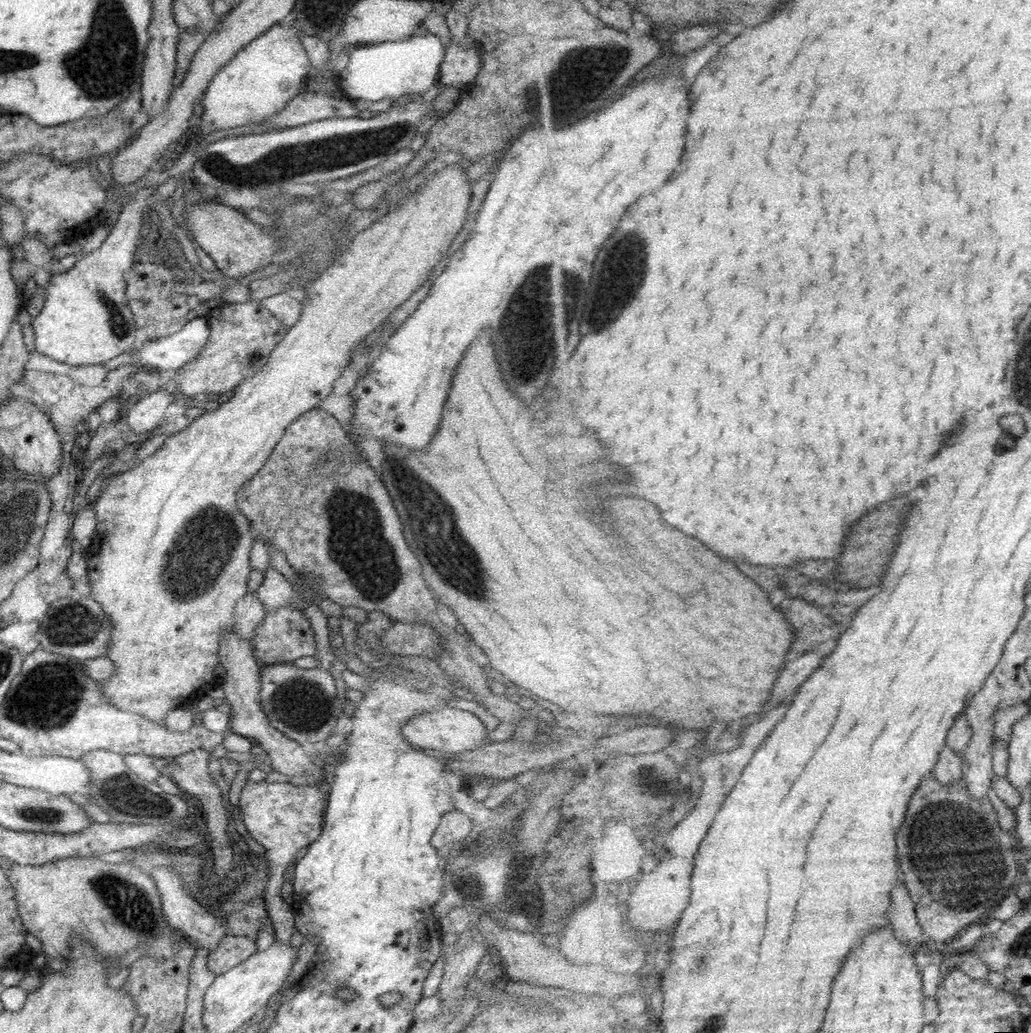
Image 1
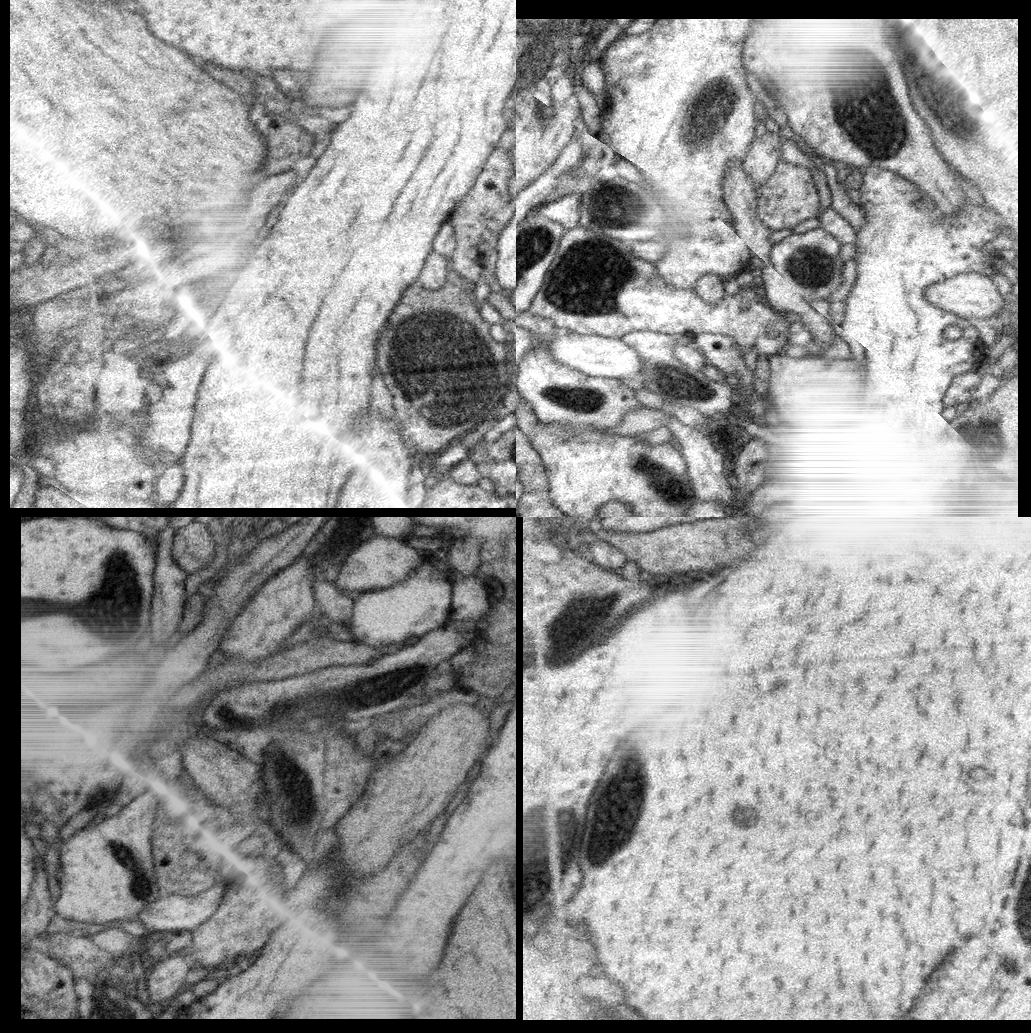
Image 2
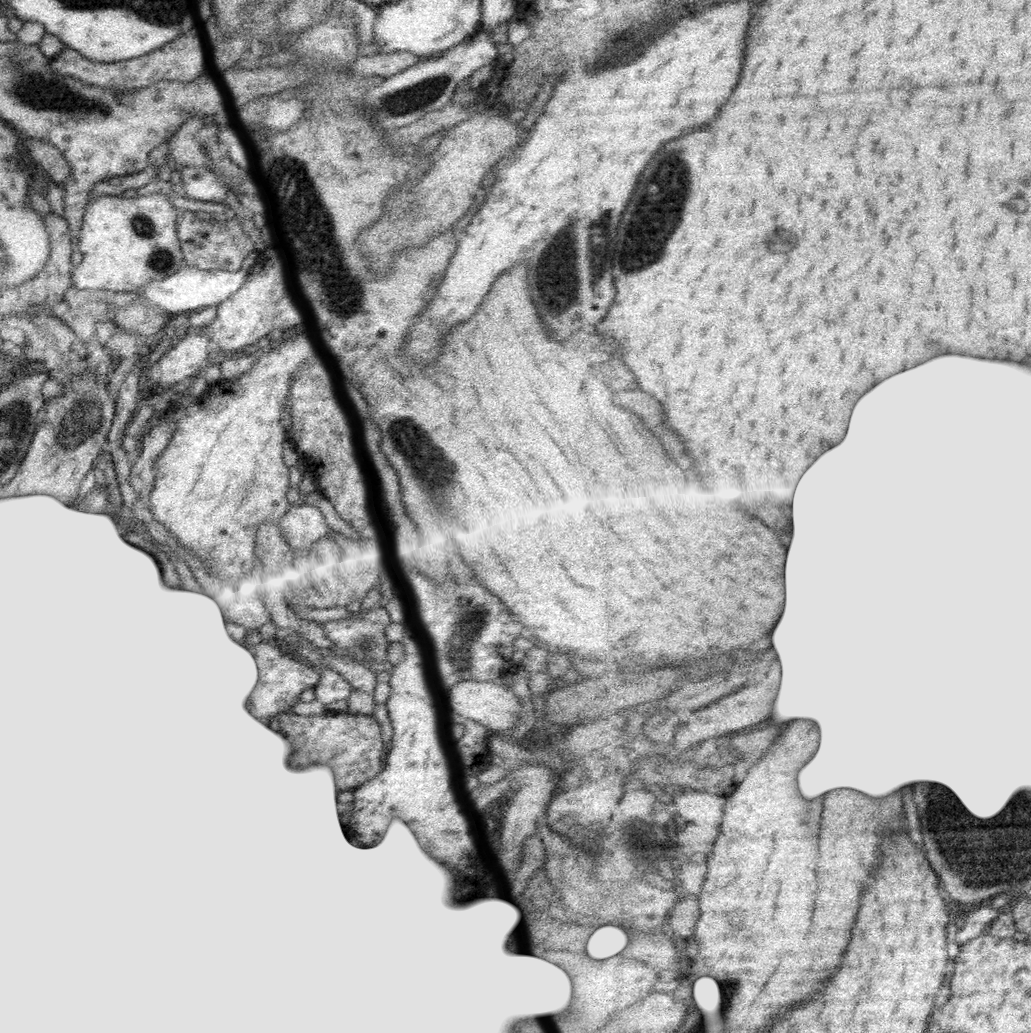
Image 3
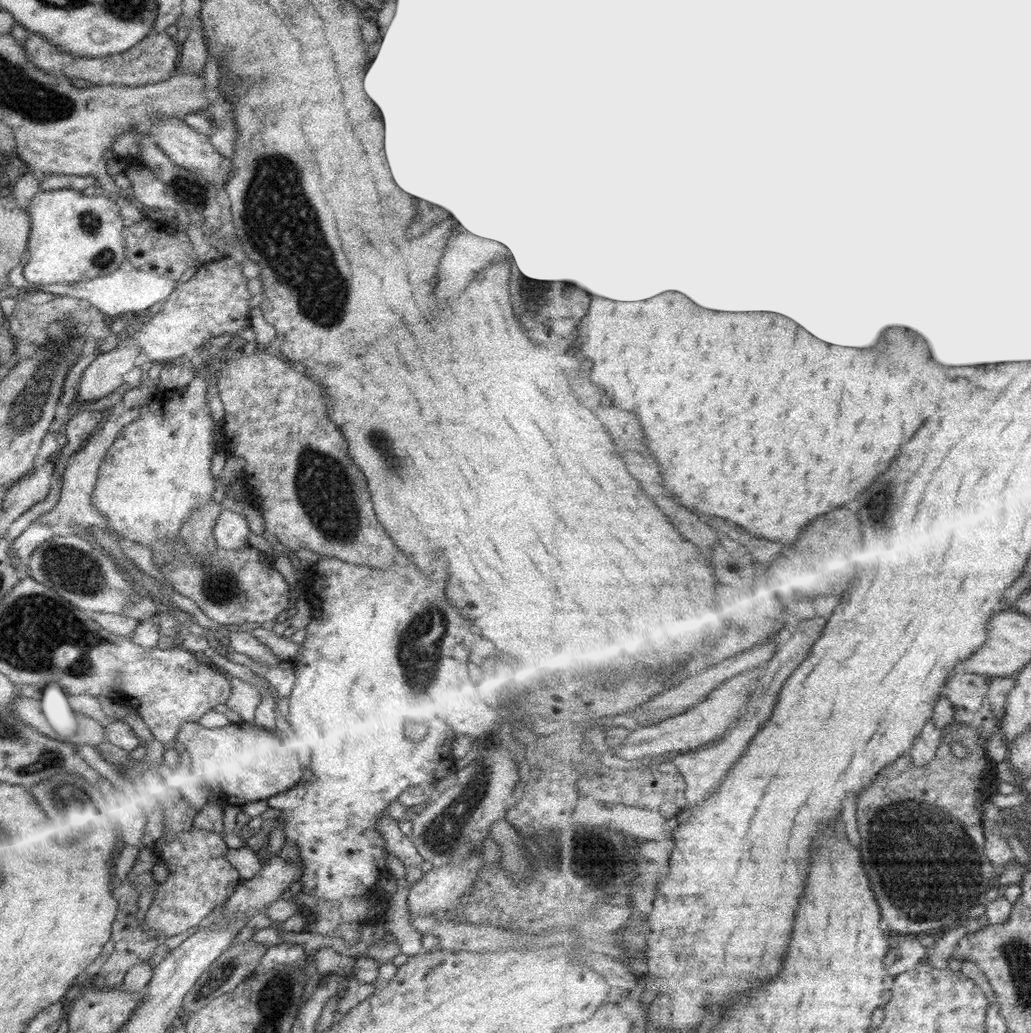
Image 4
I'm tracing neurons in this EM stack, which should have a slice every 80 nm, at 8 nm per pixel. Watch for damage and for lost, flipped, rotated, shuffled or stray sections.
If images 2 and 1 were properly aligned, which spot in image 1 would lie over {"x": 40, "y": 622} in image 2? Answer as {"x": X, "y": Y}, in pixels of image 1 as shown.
{"x": 32, "y": 73}

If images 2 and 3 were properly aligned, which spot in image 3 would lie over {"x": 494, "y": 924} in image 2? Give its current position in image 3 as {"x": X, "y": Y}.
{"x": 505, "y": 341}

